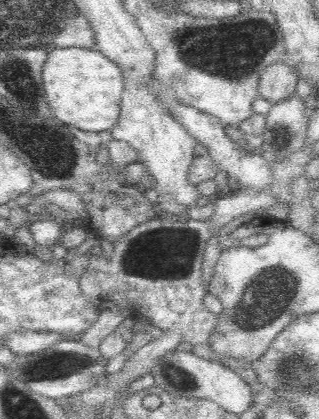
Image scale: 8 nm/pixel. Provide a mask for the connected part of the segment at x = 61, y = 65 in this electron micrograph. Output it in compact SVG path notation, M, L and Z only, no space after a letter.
M54 48L44 64L42 82L52 116L74 130L110 132L122 112L122 70L100 52L88 48Z

